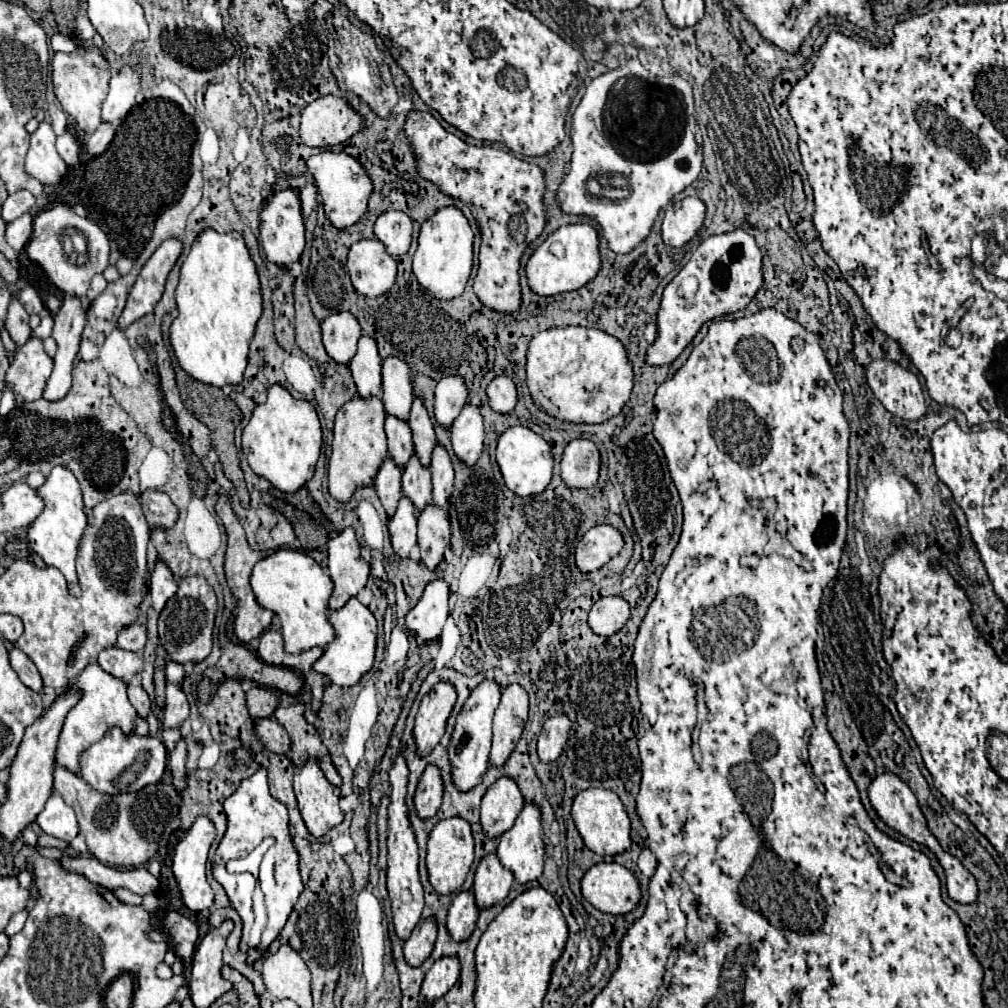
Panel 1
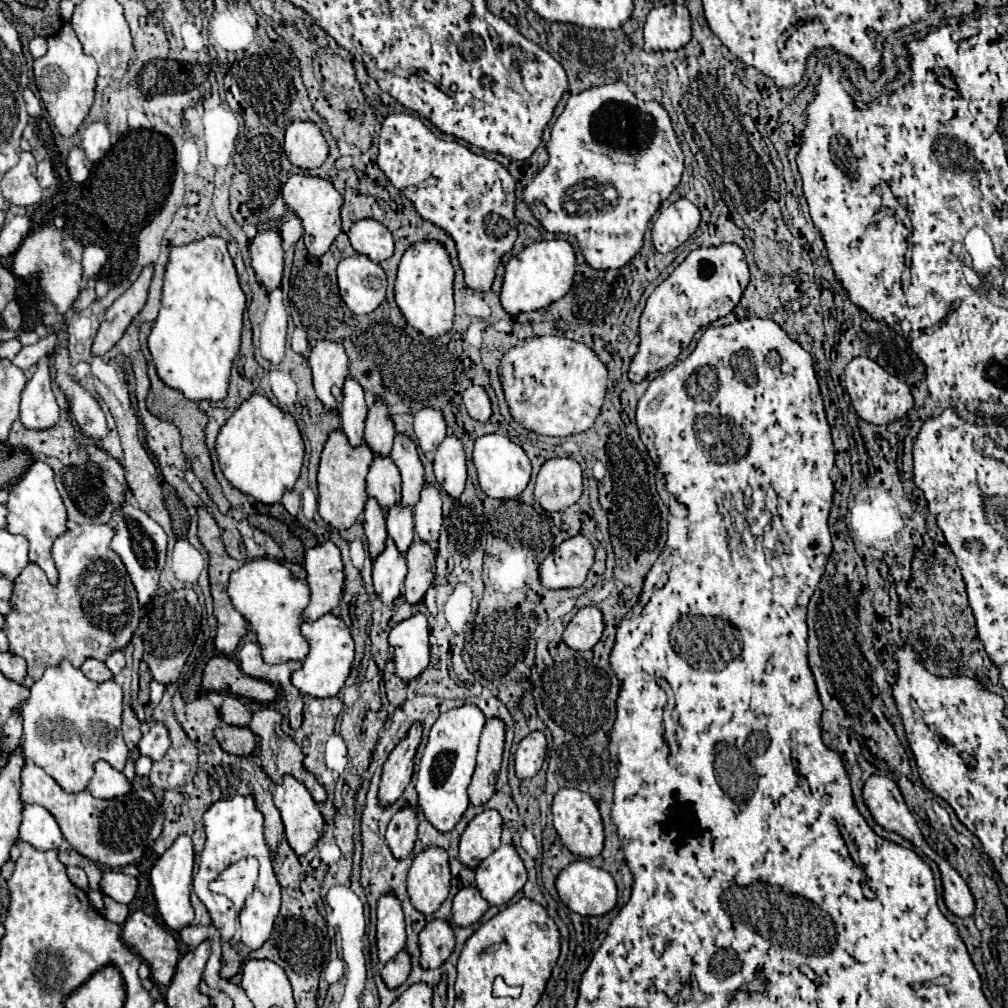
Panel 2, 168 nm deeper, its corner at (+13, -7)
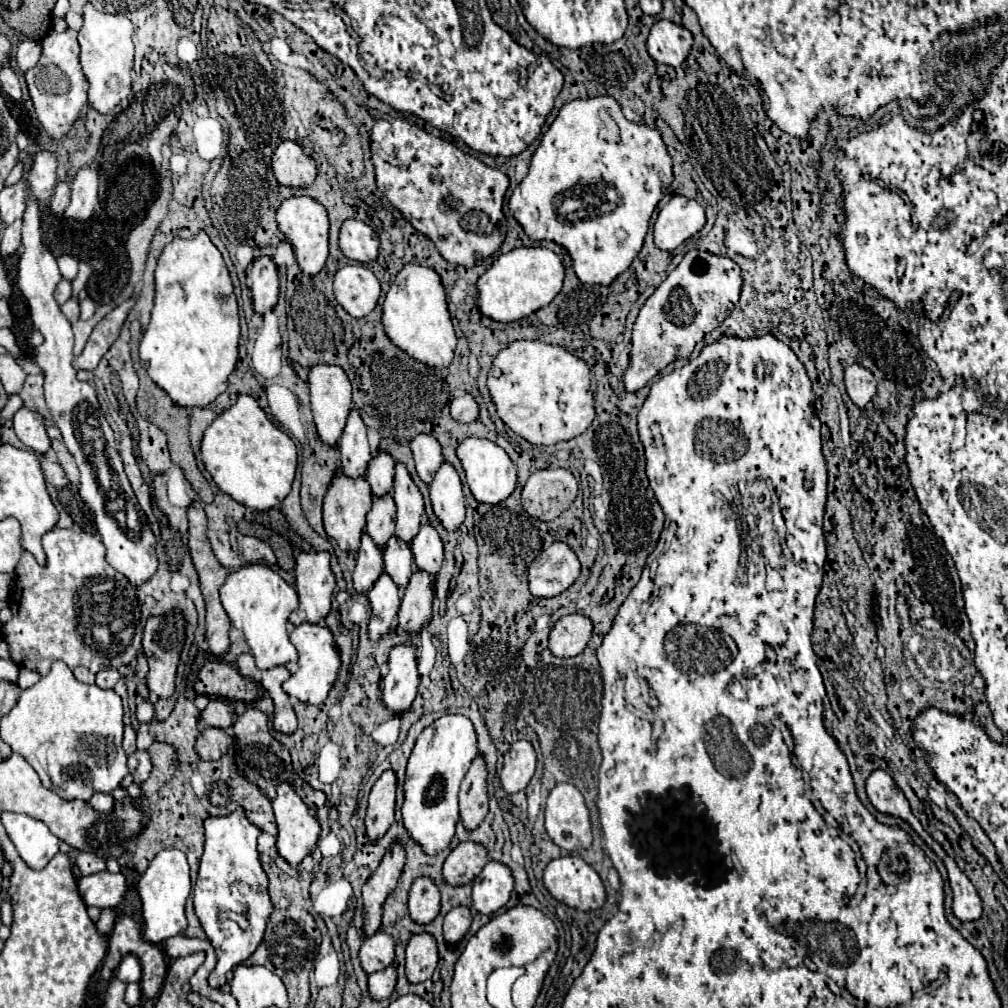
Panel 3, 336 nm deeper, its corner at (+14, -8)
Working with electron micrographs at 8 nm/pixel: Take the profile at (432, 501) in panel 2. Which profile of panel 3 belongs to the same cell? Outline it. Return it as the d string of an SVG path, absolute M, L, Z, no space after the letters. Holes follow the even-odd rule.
M424 521L420 525L420 533L412 539L412 553L418 569L428 571L430 575L436 575L442 565L442 539L436 531L436 527L430 521Z

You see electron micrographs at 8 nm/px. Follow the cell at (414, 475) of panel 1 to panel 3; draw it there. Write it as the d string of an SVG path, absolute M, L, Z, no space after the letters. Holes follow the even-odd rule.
M392 535L384 547L384 569L398 587L406 587L414 571L410 545L406 541L400 541L396 535Z

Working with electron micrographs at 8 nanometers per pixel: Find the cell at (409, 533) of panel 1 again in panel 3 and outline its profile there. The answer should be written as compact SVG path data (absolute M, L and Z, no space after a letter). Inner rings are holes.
M382 573L368 591L368 599L372 605L372 617L370 617L370 637L378 639L378 635L386 633L398 613L400 607L400 587L388 577L388 573Z

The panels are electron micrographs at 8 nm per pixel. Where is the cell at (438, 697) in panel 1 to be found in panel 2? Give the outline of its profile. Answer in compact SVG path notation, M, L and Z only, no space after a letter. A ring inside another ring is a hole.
M413 724L407 738L401 740L383 764L379 784L379 804L389 808L405 790L413 774L413 758L421 740L421 726Z

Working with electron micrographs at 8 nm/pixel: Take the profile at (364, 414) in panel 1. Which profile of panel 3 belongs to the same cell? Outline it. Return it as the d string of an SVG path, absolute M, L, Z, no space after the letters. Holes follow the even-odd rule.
M338 471L326 491L324 497L324 529L328 537L336 539L336 543L344 551L358 551L360 547L360 535L366 525L366 513L372 503L372 491L366 481L366 477L344 477L342 471Z

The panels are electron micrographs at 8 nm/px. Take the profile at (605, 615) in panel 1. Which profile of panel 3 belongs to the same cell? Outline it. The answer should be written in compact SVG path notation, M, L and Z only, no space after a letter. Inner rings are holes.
M582 613L566 615L550 631L548 647L558 657L580 655L590 643L592 629L594 629L594 623L586 615Z

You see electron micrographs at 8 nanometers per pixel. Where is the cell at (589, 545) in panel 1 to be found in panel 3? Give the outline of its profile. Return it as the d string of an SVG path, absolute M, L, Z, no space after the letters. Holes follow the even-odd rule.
M552 543L528 567L530 593L536 597L556 597L580 577L576 551L566 543Z

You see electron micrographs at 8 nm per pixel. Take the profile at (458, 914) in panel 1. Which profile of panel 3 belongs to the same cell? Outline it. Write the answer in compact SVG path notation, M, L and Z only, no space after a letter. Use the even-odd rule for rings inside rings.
M418 933L406 947L406 977L410 983L422 983L432 977L438 965L438 945L430 933Z

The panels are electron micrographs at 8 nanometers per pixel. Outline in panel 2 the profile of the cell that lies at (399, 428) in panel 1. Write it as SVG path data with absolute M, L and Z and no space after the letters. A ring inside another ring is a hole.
M389 458L373 460L367 474L367 496L375 498L385 514L397 506L401 498L401 476Z

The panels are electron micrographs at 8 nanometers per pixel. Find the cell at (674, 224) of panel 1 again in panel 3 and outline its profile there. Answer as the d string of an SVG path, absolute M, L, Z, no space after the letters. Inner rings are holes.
M672 197L658 213L654 223L654 243L662 251L674 251L706 223L704 209L688 197Z

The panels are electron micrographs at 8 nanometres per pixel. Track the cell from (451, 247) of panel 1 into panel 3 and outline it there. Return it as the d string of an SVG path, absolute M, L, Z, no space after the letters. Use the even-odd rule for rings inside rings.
M416 263L404 265L404 269L396 275L390 291L386 293L382 323L392 343L410 353L414 359L430 367L450 365L456 347L456 333L450 321L444 285L434 269Z

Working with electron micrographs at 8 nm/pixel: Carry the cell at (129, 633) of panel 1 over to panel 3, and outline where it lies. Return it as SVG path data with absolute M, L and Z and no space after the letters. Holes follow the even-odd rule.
M102 669L100 673L96 673L96 685L104 689L112 689L118 679L120 679L118 669Z

